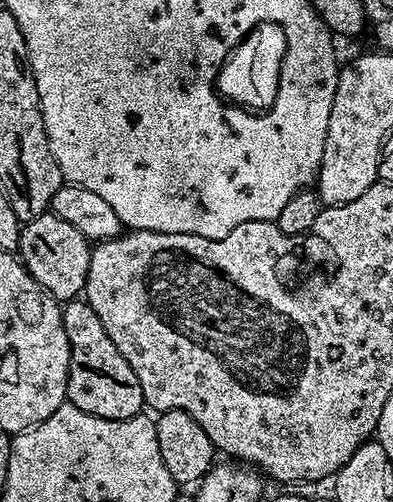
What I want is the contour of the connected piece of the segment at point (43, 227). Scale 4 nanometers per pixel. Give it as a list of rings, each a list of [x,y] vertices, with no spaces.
[[[49,211],[27,222],[18,237],[18,253],[30,276],[57,301],[67,303],[83,294],[84,284],[88,281],[92,249],[82,231],[78,231],[78,227],[66,219]]]

